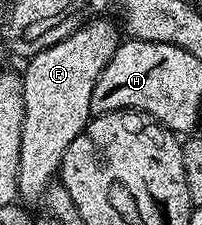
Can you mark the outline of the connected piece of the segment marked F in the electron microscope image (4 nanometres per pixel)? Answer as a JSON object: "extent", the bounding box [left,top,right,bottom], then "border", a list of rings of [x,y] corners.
{"extent":[18,17,122,204],"border":[[[108,17],[87,20],[74,33],[58,41],[58,45],[50,45],[50,49],[42,49],[42,53],[27,60],[28,68],[22,71],[24,120],[22,153],[18,157],[19,198],[25,199],[25,204],[39,204],[43,200],[49,184],[57,178],[70,141],[74,141],[93,118],[90,97],[94,85],[98,85],[102,69],[106,69],[110,57],[114,57],[122,42],[121,28],[117,24],[116,28],[110,20]]]}

